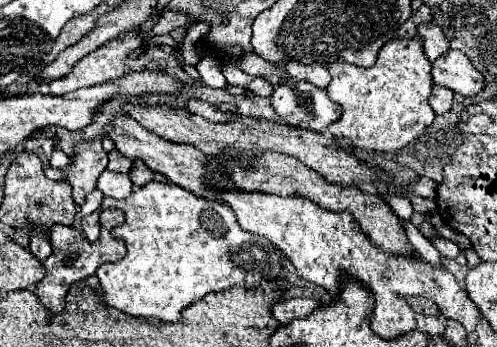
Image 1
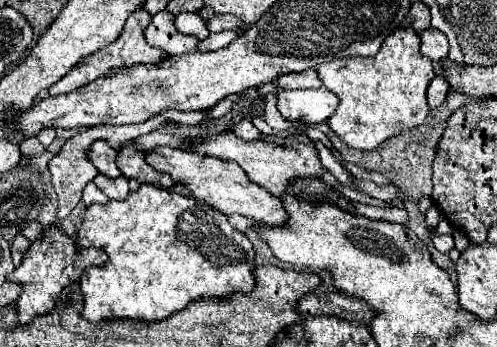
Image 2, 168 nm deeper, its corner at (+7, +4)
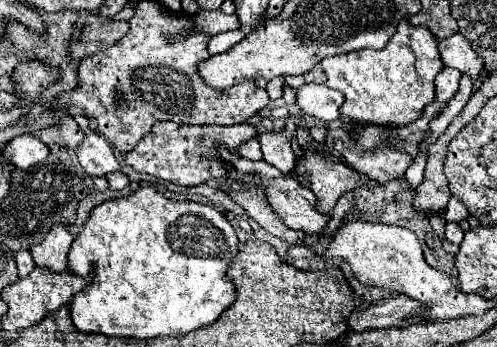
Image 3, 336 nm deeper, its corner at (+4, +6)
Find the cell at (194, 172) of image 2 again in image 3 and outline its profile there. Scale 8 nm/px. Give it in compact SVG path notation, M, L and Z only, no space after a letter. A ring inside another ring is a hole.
M280 176L264 182L258 178L252 180L268 192L274 212L284 220L284 224L288 224L288 228L316 236L324 232L330 216L316 210L316 196L310 188L300 186L292 176Z

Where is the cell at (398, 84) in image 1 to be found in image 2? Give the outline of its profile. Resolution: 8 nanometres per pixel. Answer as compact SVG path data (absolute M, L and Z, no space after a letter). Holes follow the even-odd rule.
M401 28L401 30L393 32L391 36L387 36L385 42L381 44L379 52L371 58L339 58L339 60L321 64L317 68L323 86L327 90L331 90L333 94L337 94L337 98L341 100L339 108L327 120L327 124L347 146L357 148L357 150L375 150L387 138L399 136L405 130L413 130L425 122L425 118L429 114L425 90L427 90L429 82L433 80L435 72L433 72L431 60L419 52L419 44L421 44L419 34L415 30Z

